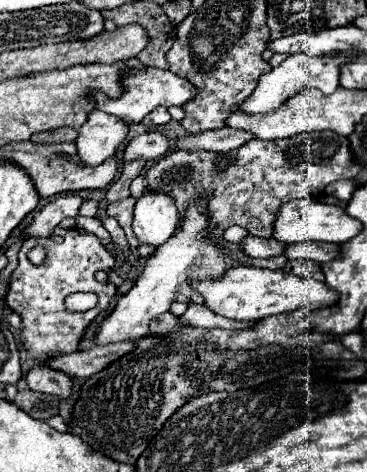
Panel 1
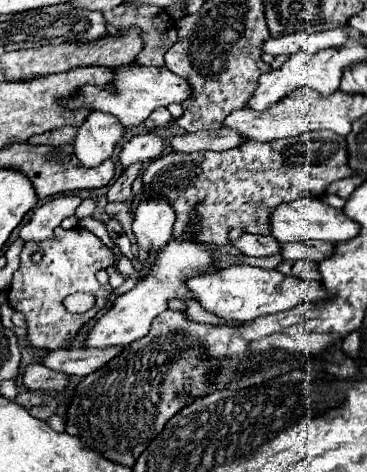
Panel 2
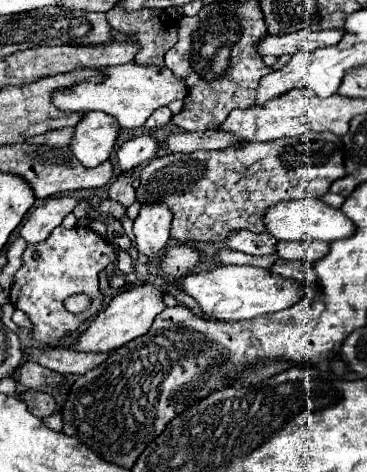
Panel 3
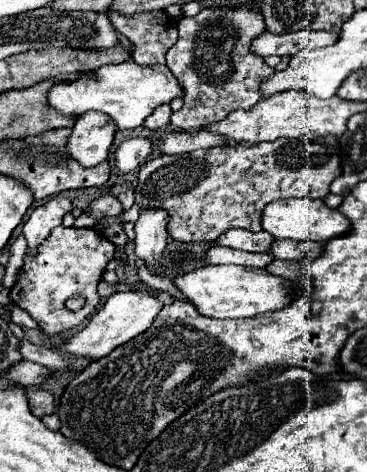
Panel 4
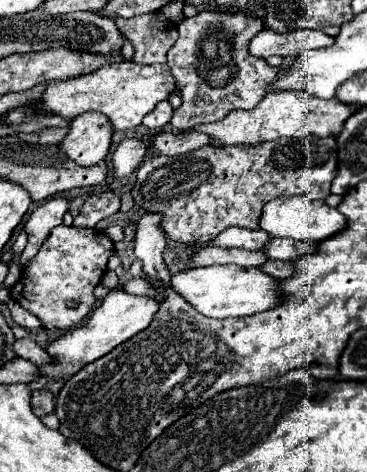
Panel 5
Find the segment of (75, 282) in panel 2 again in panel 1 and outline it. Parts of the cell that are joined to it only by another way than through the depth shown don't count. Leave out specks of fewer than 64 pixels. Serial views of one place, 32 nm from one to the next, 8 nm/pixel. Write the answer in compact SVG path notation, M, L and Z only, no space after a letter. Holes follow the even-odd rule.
M54 228L52 238L30 238L24 240L18 252L18 268L14 270L6 294L6 306L22 316L22 342L26 350L40 362L46 362L56 352L76 350L76 344L86 330L86 326L108 308L110 298L116 294L116 286L110 282L100 284L94 274L98 270L112 270L116 266L116 258L106 250L106 246L90 232L82 228ZM36 246L46 248L46 258L42 264L32 264L28 260L28 252ZM72 292L94 292L98 296L98 304L82 314L68 312L64 306L64 298Z

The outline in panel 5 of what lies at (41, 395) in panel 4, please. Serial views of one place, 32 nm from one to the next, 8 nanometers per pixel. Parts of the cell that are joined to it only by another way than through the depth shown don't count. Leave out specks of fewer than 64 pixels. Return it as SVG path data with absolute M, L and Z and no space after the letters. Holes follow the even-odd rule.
M34 390L32 410L36 416L44 416L44 414L54 412L54 394L50 390Z

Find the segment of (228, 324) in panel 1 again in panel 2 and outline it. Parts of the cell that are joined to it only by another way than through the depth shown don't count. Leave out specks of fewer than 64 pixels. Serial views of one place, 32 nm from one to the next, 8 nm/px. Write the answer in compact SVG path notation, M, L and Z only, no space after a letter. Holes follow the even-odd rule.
M184 298L184 304L186 304L186 310L188 310L188 316L192 316L192 320L196 322L204 322L204 324L228 324L226 320L220 320L218 316L212 316L210 312L204 312L204 308L194 300L194 298Z

